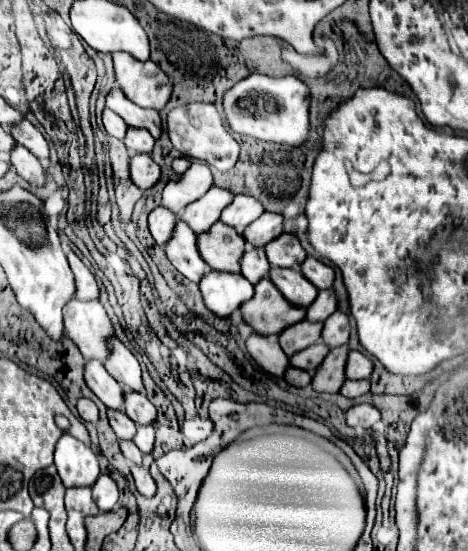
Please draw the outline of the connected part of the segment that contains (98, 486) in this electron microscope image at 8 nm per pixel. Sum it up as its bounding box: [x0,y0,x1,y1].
[93,474,119,512]

